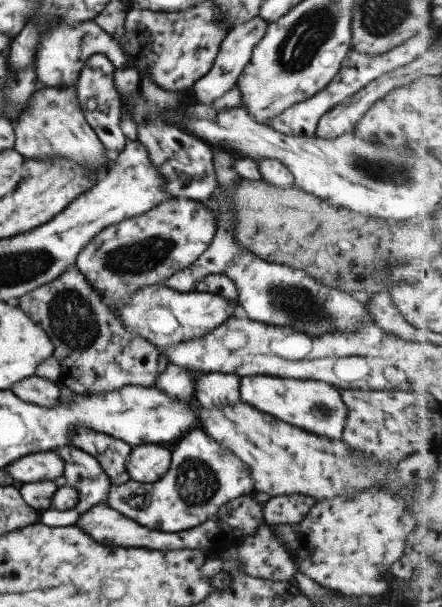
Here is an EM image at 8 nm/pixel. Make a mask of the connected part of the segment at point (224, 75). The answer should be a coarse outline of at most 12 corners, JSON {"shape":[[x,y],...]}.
{"shape":[[256,16],[231,27],[203,78],[190,86],[209,105],[250,61],[266,23]]}

